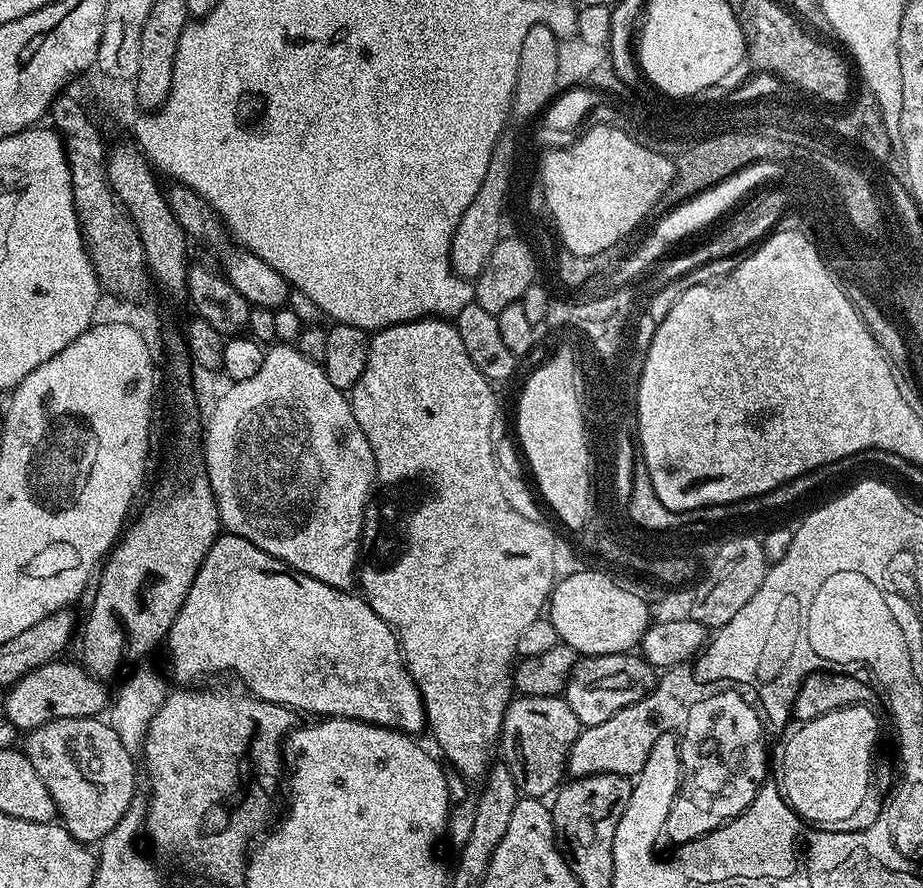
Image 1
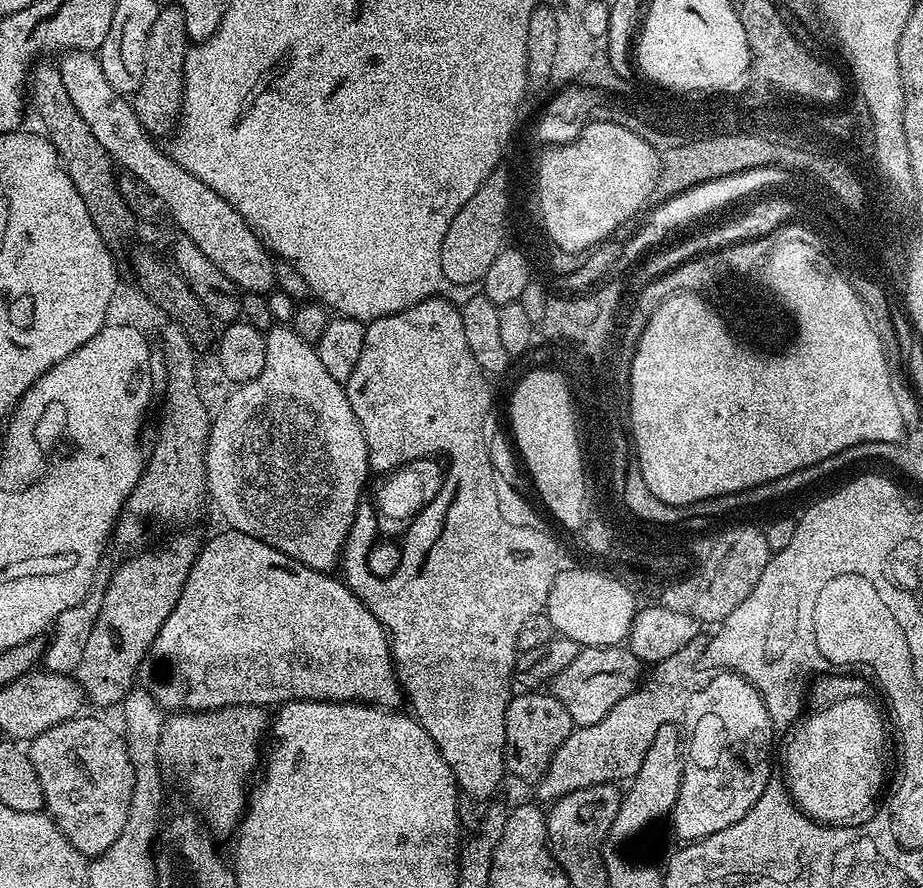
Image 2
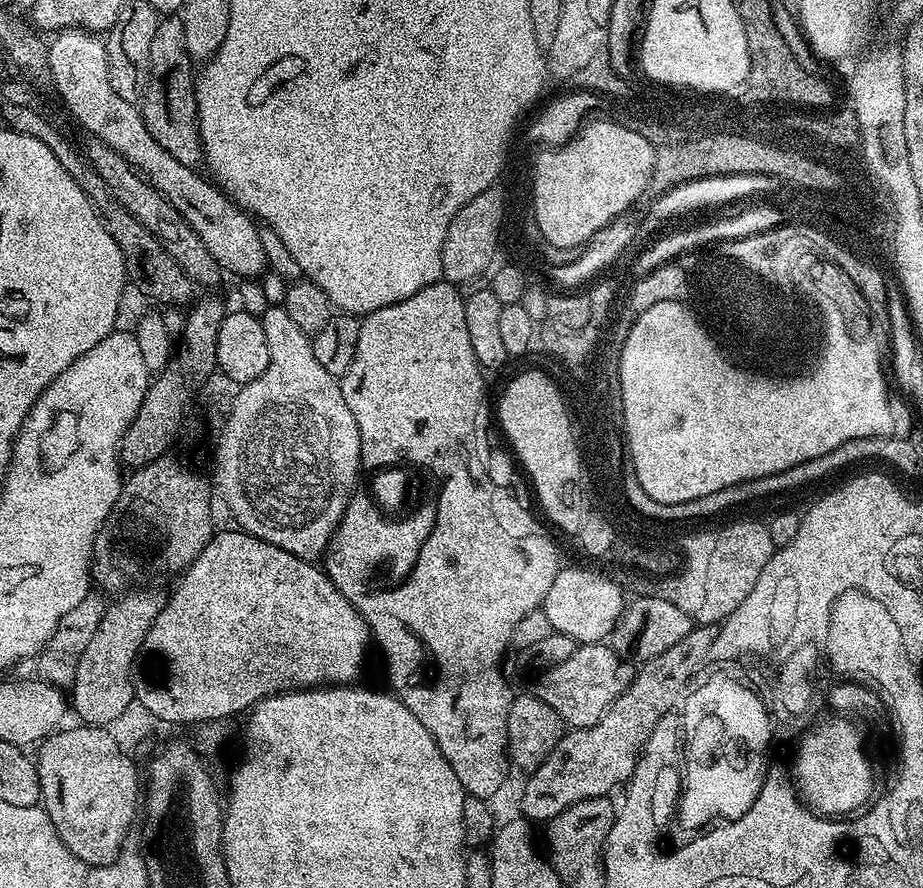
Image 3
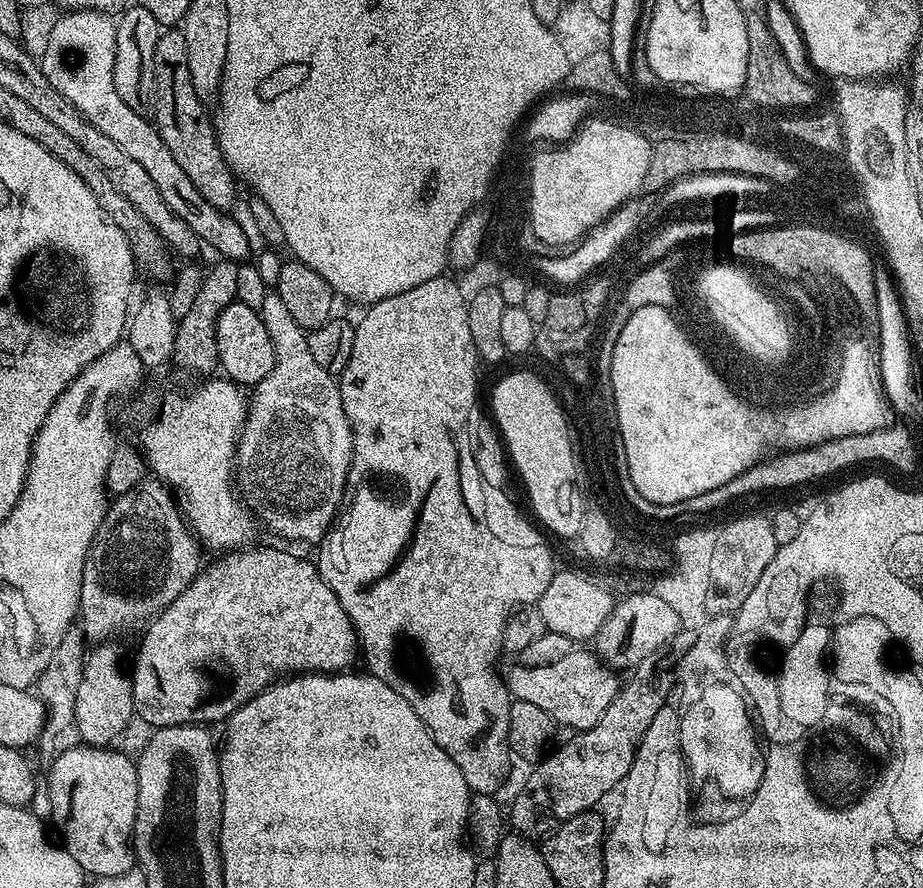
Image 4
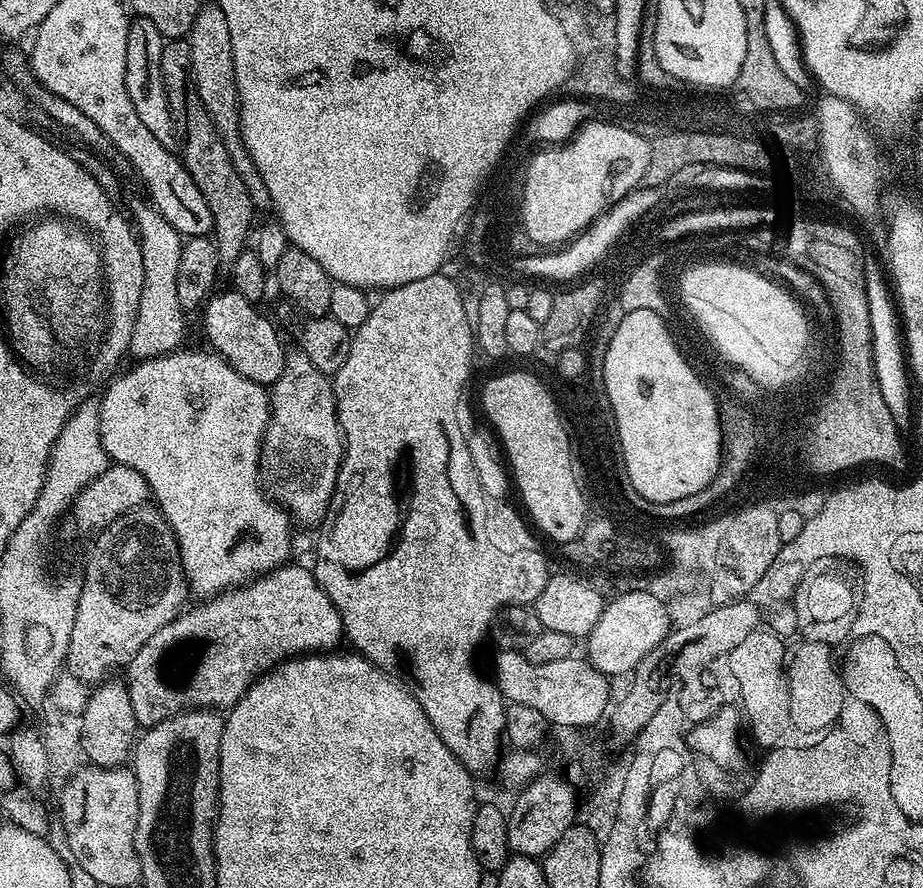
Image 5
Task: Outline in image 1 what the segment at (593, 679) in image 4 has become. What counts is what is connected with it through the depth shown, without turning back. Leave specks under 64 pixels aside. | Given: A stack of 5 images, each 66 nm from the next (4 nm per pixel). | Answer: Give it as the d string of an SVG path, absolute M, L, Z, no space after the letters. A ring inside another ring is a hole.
M632 652L618 654L602 654L601 656L585 656L577 659L574 670L568 679L562 697L574 710L578 722L585 728L598 726L598 722L606 722L610 714L618 714L622 706L630 706L650 690L654 690L658 679L657 669L653 668L643 655Z

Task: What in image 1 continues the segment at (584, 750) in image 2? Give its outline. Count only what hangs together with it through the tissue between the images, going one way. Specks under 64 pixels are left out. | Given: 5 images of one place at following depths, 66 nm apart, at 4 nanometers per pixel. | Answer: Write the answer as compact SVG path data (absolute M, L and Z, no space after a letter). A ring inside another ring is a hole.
M685 665L661 671L654 690L650 690L646 698L630 706L622 706L618 714L610 714L610 718L606 718L606 722L598 722L598 726L581 727L577 740L570 746L567 775L575 778L609 772L635 778L642 766L646 766L646 758L650 758L654 742L658 742L662 734L679 733L683 729L686 718L690 718L690 710L694 710L700 701L700 687L701 681Z

